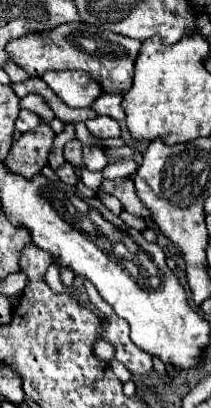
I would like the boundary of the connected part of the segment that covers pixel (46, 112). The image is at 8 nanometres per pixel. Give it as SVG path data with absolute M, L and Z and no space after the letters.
M27 94L25 98L19 100L19 104L21 104L21 108L31 110L31 112L35 112L37 116L43 116L45 122L49 122L51 118L55 118L53 110L45 104L45 100L43 100L39 94Z

